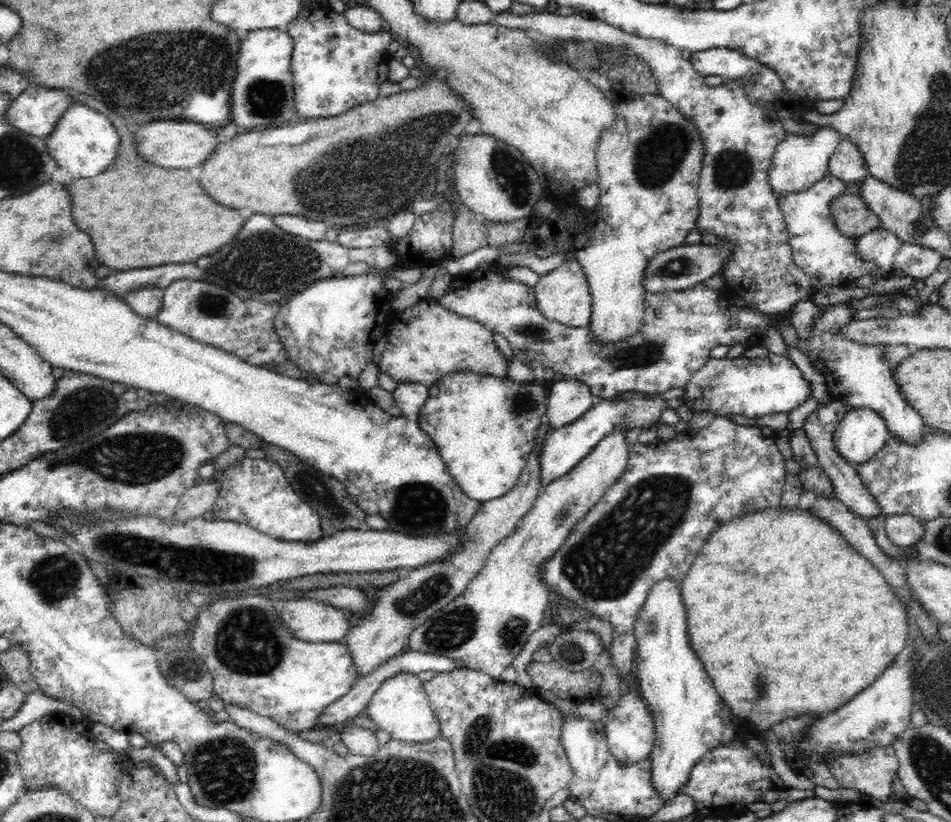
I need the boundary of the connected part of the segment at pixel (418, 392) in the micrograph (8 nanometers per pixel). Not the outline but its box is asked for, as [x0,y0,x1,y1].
[391,382,430,421]

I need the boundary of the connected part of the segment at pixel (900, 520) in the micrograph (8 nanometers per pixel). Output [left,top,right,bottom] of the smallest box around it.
[883,514,924,547]

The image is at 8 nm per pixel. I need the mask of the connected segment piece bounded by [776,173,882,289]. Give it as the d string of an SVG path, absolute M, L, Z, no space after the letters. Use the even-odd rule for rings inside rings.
M828 173L822 180L802 192L776 195L788 227L794 264L802 268L815 288L863 288L882 278L881 270L876 264L862 260L855 253L856 237L848 238L836 228L829 206L832 198L846 194L844 183L844 180Z

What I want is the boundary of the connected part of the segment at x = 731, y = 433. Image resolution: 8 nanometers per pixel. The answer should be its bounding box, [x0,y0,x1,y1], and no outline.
[544,416,786,692]

